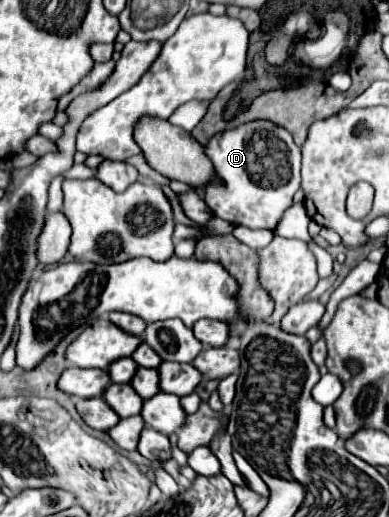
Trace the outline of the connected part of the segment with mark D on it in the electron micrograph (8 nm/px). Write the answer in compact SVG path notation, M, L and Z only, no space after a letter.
M249 122L235 130L227 130L215 134L211 142L205 146L207 156L213 160L217 174L223 178L225 186L209 186L205 190L205 202L213 210L213 214L221 220L227 220L235 226L247 226L251 230L275 230L285 214L285 210L293 204L293 194L299 190L299 168L301 168L301 150L293 144L291 134L285 128L279 128L271 122Z

